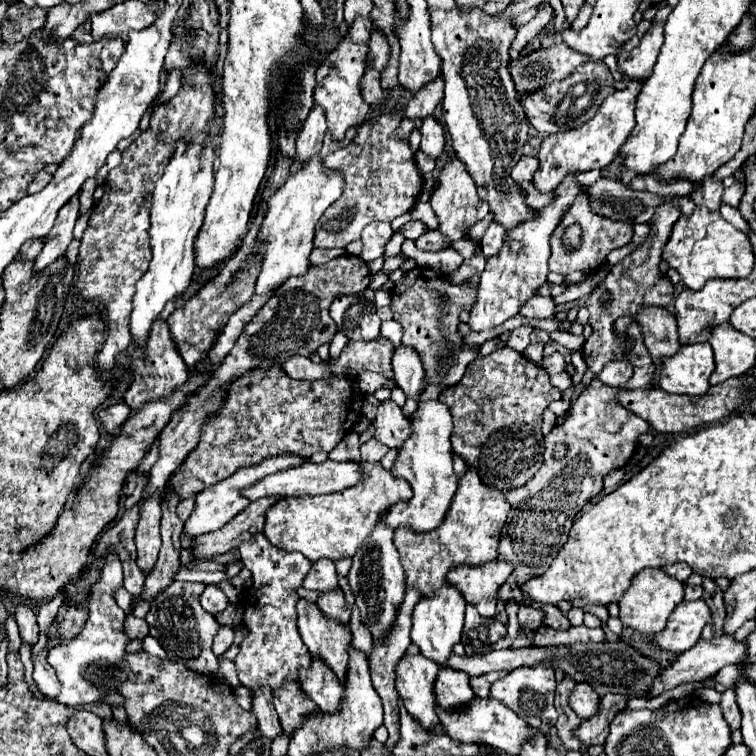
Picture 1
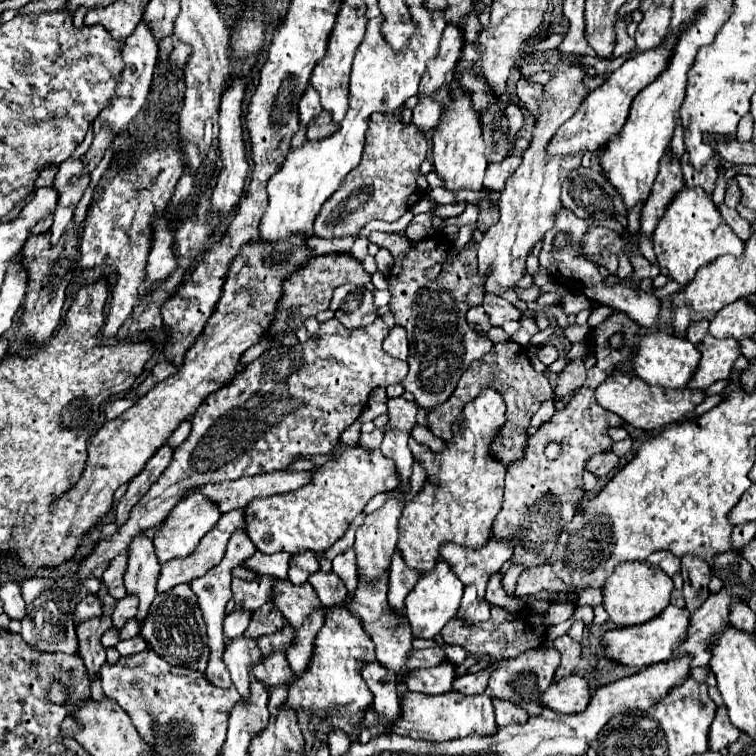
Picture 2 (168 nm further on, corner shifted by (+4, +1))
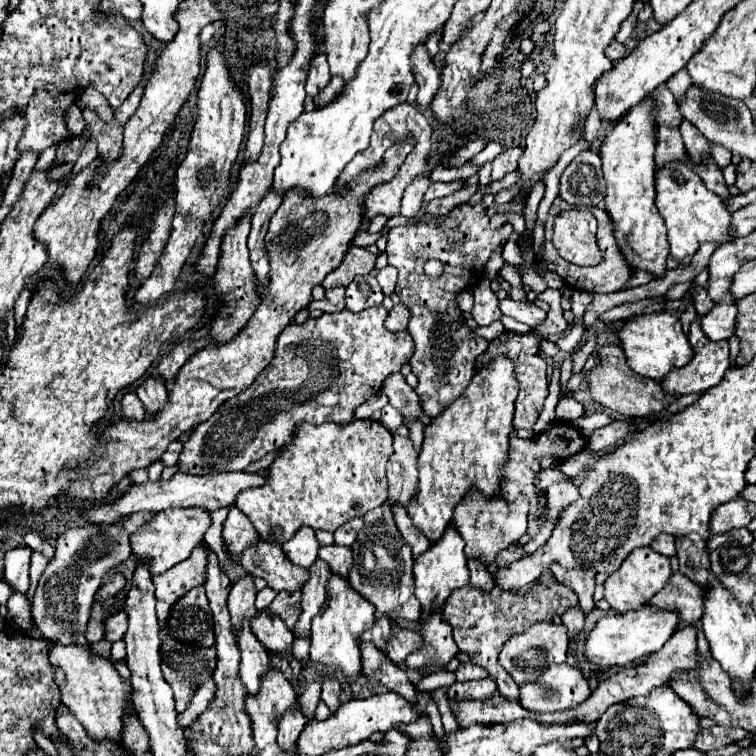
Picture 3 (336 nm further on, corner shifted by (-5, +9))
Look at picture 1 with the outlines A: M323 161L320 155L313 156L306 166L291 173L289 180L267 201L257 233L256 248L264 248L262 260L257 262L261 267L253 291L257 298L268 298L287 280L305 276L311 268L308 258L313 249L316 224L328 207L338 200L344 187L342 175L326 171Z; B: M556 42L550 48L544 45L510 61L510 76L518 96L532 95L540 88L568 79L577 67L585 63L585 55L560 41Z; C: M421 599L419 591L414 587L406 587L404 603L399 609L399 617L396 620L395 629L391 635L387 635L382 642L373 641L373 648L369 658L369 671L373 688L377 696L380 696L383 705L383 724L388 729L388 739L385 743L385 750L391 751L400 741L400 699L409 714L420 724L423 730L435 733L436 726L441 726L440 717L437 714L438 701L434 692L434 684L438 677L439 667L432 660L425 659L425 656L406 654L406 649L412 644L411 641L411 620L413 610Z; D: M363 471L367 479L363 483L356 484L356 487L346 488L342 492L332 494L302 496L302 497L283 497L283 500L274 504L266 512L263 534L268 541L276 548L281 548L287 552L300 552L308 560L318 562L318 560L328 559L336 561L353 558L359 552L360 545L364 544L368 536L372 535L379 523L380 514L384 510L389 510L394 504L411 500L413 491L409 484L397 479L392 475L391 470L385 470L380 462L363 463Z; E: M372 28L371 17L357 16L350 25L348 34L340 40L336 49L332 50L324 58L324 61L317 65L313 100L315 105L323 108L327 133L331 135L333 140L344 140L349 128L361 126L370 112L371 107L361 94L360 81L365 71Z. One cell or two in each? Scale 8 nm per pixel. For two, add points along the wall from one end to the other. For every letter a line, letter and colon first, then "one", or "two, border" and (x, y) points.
A: one
B: one
C: two, border (406, 655), (395, 666), (395, 688), (401, 698)
D: one
E: one

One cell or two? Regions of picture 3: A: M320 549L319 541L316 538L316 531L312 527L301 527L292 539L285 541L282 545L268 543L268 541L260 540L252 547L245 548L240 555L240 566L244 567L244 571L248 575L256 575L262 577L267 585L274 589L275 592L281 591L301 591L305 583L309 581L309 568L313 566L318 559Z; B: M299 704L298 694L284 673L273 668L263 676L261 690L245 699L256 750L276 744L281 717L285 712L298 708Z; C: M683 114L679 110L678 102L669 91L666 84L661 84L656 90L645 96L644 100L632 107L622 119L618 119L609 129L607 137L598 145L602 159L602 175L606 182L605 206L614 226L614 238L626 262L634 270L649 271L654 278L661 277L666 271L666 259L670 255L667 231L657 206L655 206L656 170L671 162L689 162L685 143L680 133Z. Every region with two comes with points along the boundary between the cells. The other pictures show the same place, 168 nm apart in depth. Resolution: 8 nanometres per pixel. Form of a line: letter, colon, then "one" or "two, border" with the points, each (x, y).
A: two, border (281, 545), (284, 554), (294, 564), (302, 566), (307, 570)
B: one
C: two, border (652, 94), (653, 103), (657, 110), (656, 147), (654, 151), (655, 166), (657, 168)

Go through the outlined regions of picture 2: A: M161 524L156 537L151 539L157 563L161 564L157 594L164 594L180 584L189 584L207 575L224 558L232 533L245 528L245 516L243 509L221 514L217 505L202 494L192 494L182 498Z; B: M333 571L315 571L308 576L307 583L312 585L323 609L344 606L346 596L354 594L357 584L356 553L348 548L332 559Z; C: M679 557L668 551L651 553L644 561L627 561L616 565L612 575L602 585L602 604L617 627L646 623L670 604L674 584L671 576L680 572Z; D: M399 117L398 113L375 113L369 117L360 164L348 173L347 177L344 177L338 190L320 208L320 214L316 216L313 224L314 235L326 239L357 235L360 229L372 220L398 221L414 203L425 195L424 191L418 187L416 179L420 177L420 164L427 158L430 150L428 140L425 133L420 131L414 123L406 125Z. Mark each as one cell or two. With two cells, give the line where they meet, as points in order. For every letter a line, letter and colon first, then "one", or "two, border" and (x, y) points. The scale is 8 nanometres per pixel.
A: two, border (221, 514), (215, 524), (186, 557), (174, 558), (161, 564)
B: two, border (334, 569), (344, 581), (349, 595)
C: two, border (646, 560), (656, 564), (670, 576)
D: one

